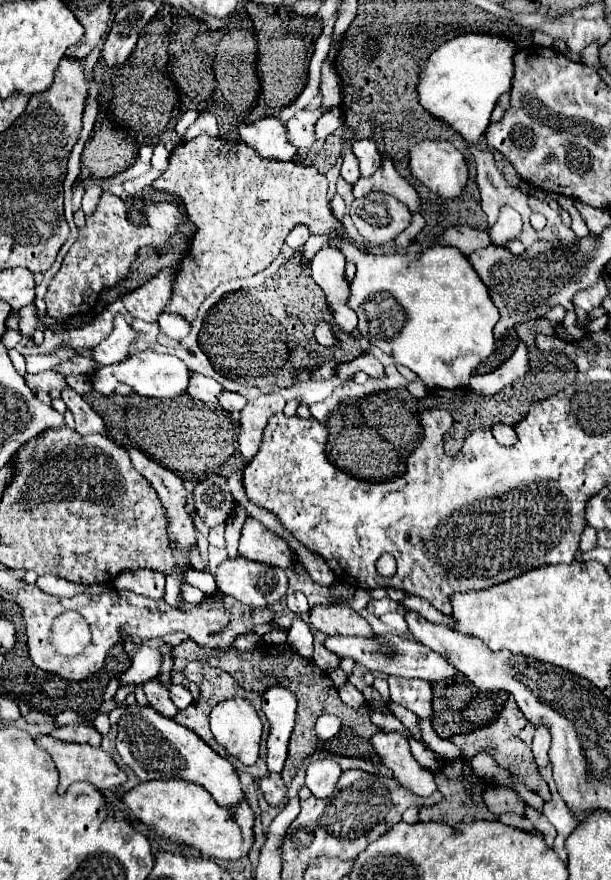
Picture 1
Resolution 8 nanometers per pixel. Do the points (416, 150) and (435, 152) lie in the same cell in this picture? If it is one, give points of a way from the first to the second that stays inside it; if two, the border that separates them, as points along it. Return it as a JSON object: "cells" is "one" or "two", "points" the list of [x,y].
{"cells":"one","points":[[425,149]]}

